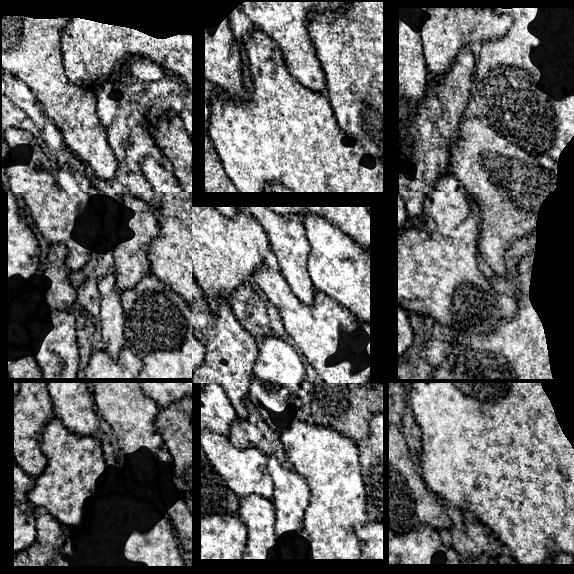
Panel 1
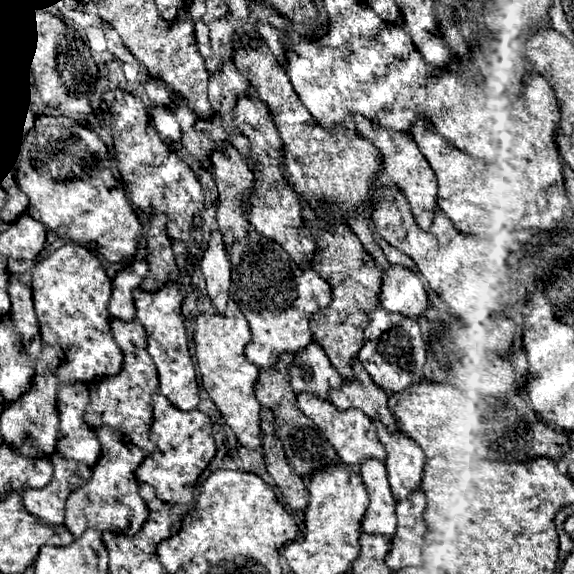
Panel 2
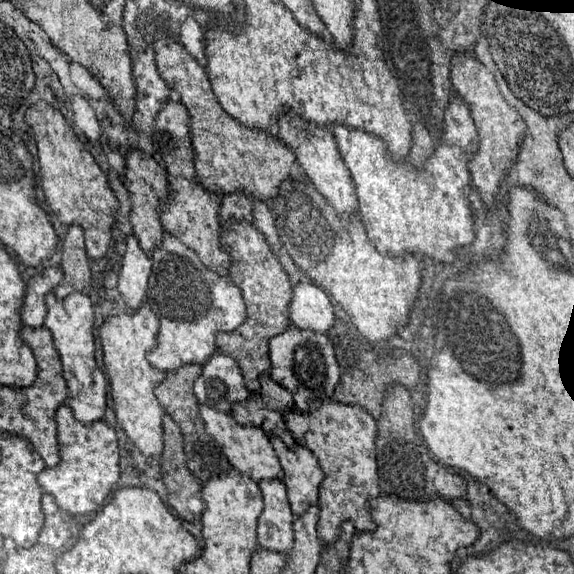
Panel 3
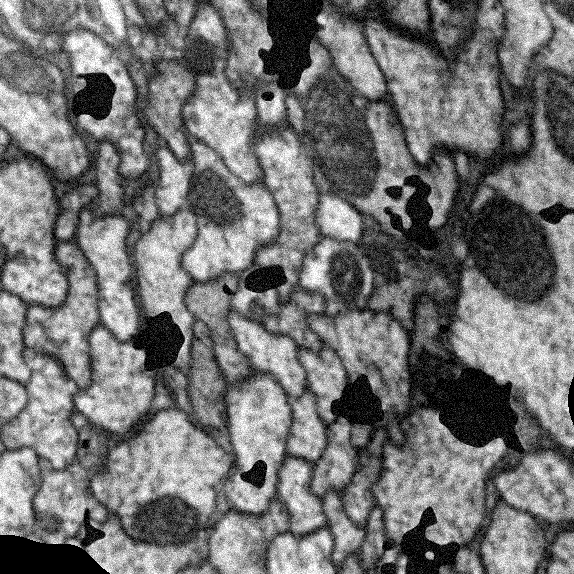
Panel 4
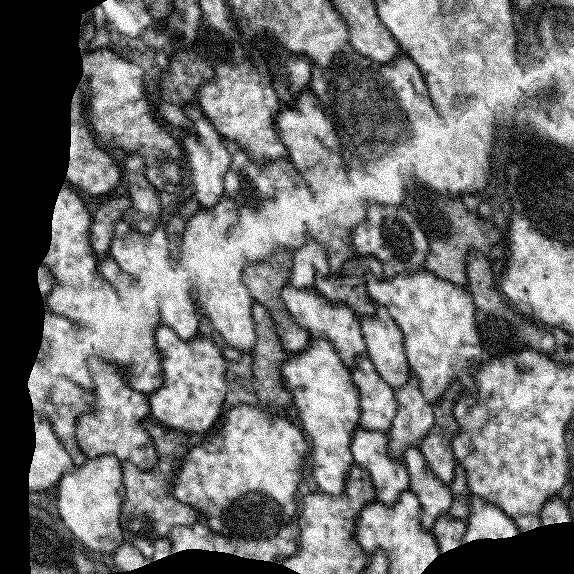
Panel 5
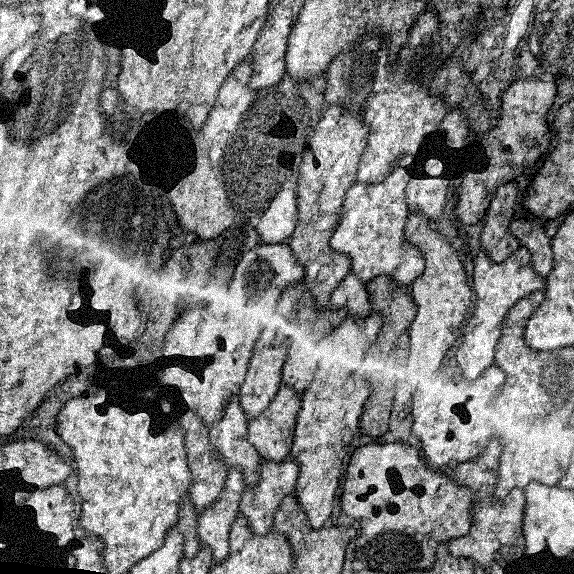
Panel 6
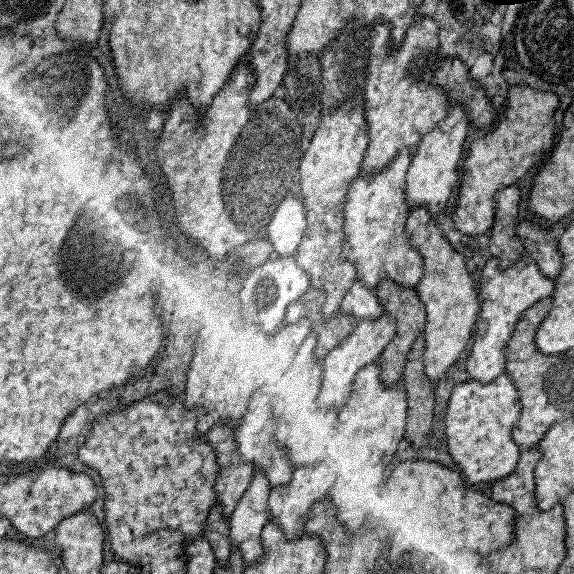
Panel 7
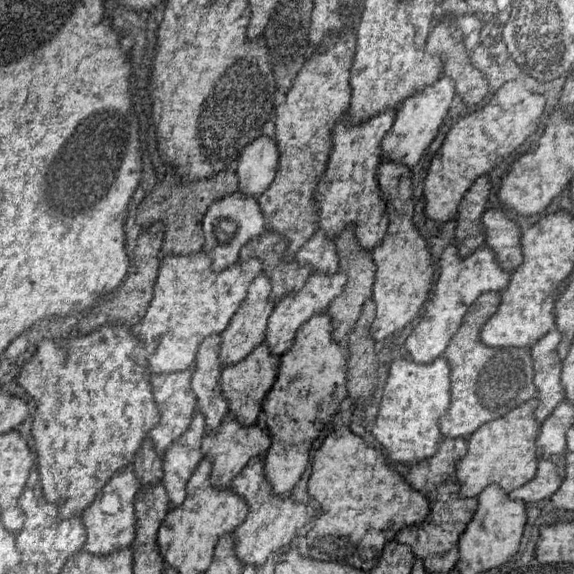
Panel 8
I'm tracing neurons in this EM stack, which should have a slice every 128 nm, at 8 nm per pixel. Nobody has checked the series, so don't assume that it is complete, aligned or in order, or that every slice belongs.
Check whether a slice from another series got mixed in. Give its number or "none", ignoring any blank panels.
none

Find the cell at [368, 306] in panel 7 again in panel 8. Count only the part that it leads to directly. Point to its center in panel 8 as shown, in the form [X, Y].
[319, 252]

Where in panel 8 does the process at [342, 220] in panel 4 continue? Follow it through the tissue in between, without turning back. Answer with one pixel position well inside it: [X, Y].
[258, 162]

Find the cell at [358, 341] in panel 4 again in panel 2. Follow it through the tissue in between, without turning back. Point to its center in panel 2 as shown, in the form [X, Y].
[442, 420]

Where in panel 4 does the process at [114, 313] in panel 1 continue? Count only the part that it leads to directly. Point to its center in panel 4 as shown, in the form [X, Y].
[175, 178]

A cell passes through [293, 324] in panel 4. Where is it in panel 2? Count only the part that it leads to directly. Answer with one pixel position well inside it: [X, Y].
[360, 392]

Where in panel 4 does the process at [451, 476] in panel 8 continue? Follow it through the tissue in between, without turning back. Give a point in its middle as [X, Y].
[65, 501]

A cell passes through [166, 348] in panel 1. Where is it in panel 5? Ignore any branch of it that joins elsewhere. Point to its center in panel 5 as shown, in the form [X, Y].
[273, 203]

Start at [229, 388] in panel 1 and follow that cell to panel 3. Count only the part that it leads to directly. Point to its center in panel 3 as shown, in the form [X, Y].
[266, 289]

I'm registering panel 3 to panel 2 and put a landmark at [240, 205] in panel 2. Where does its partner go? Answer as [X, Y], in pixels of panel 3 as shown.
[165, 226]

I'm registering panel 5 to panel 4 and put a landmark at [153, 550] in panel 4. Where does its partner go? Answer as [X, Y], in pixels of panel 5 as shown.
[247, 548]

